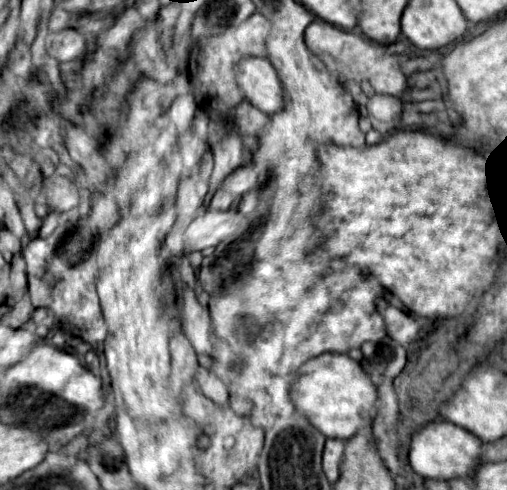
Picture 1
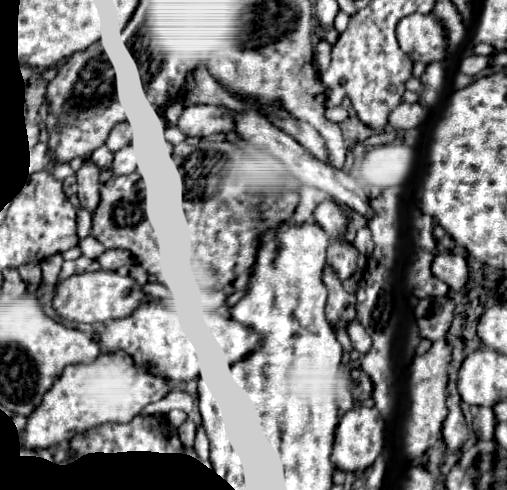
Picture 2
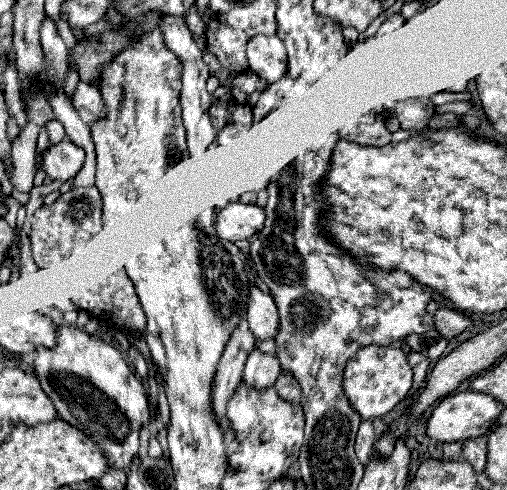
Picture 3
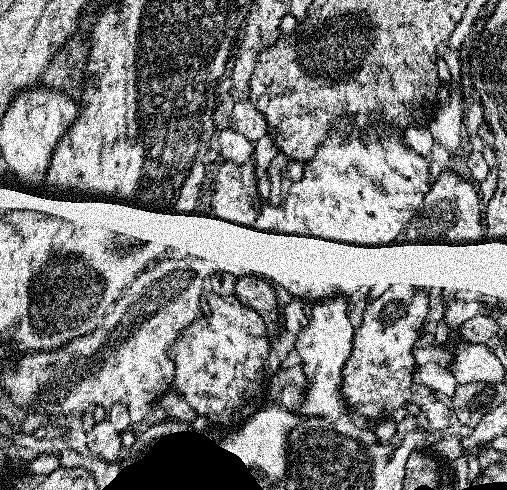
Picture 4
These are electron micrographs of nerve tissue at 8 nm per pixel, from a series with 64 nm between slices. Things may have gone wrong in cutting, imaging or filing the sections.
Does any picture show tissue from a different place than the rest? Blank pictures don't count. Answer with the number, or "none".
4

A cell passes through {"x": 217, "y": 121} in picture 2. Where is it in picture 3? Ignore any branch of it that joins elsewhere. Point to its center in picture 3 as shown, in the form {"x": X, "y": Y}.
{"x": 62, "y": 163}

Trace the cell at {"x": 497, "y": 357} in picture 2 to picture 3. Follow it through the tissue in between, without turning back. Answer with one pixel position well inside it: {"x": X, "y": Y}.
{"x": 463, "y": 415}

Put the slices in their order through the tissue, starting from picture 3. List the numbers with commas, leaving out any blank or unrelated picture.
3, 1, 2

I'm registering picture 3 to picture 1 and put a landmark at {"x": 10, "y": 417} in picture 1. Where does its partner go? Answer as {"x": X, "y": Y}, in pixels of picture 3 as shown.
{"x": 70, "y": 413}

